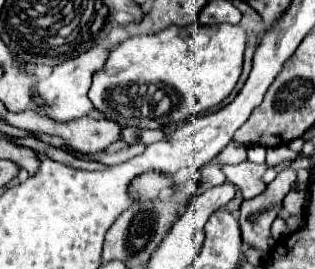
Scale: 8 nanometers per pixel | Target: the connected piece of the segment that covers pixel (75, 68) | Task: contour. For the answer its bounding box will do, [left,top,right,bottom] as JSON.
[37,44,109,122]

